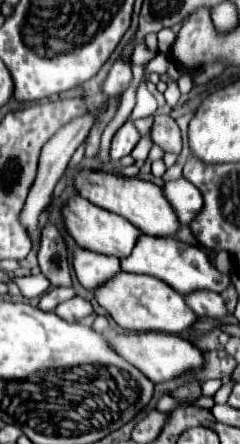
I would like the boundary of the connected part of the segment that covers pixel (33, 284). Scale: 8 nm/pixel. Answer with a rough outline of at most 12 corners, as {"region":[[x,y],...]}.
{"region":[[44,275],[16,277],[24,297],[40,297],[50,283]]}

